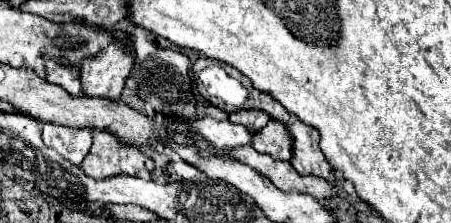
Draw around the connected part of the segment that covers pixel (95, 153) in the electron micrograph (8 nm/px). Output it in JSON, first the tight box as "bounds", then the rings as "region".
{"bounds":[83,130,153,178],"region":[[[107,130],[93,132],[93,146],[83,158],[83,172],[91,178],[107,178],[115,174],[139,174],[143,168],[151,172],[153,162],[133,144],[123,144]]]}

